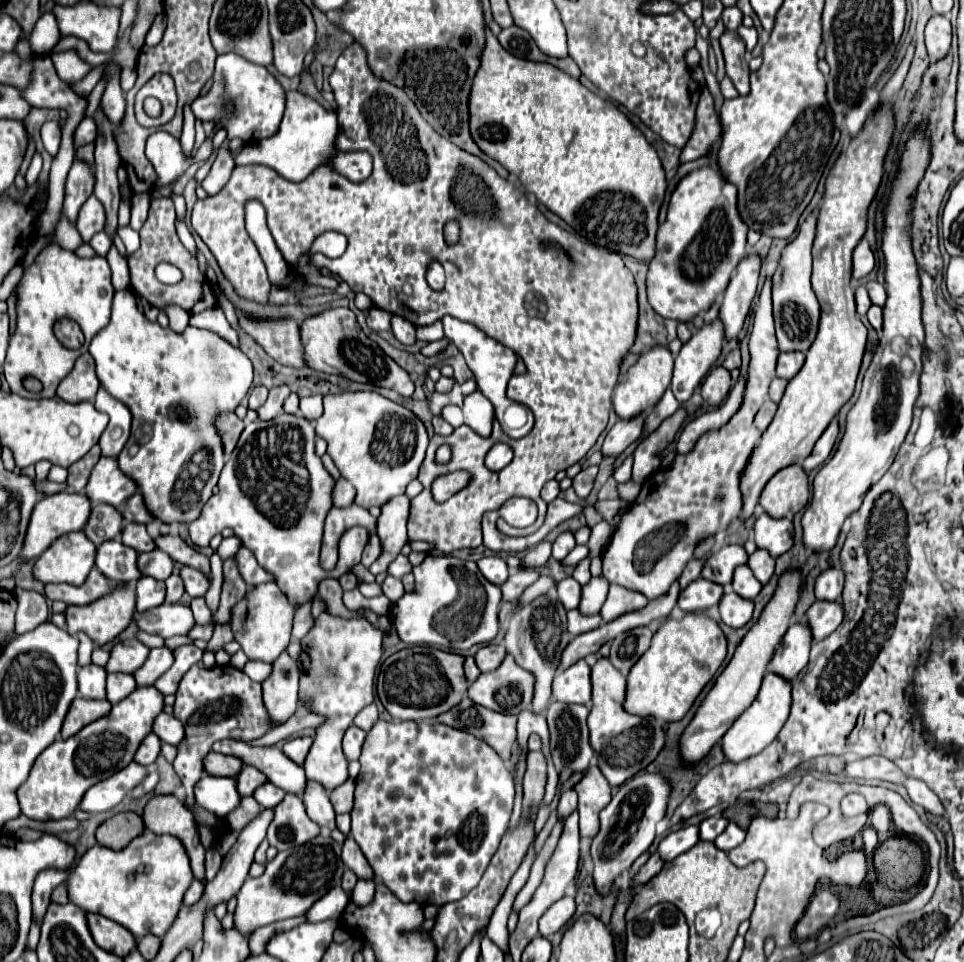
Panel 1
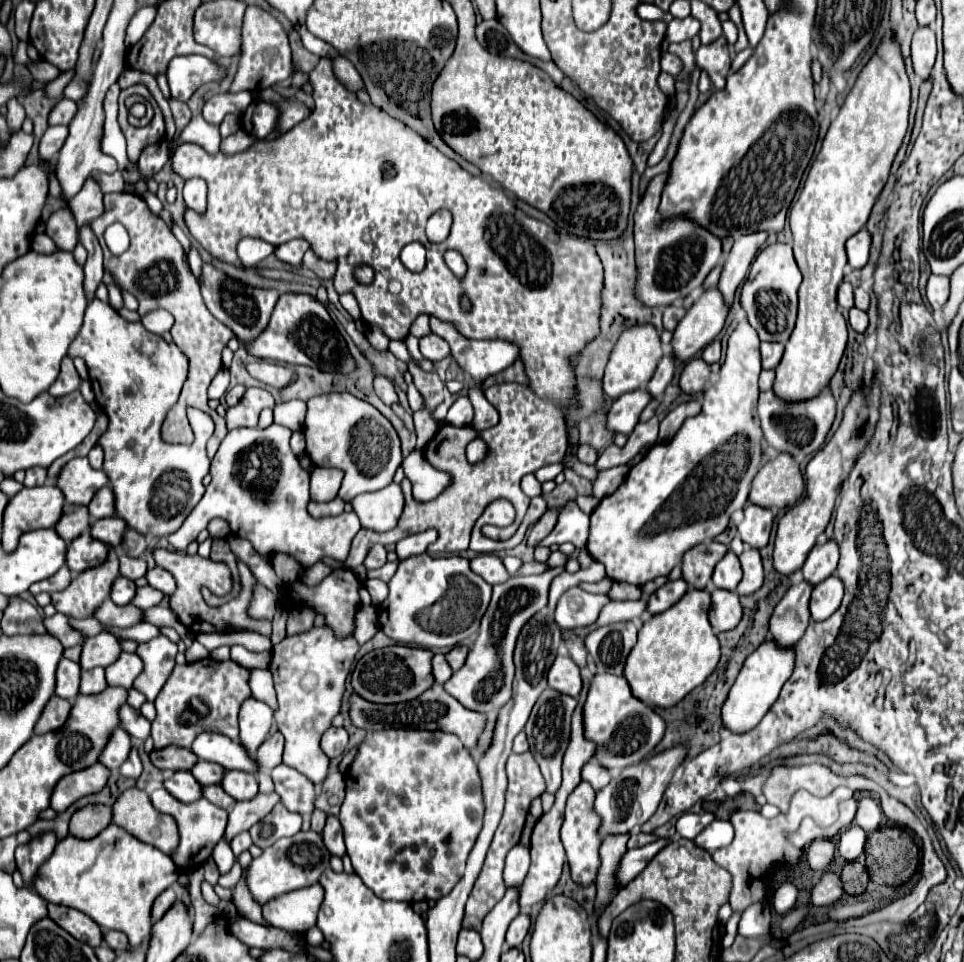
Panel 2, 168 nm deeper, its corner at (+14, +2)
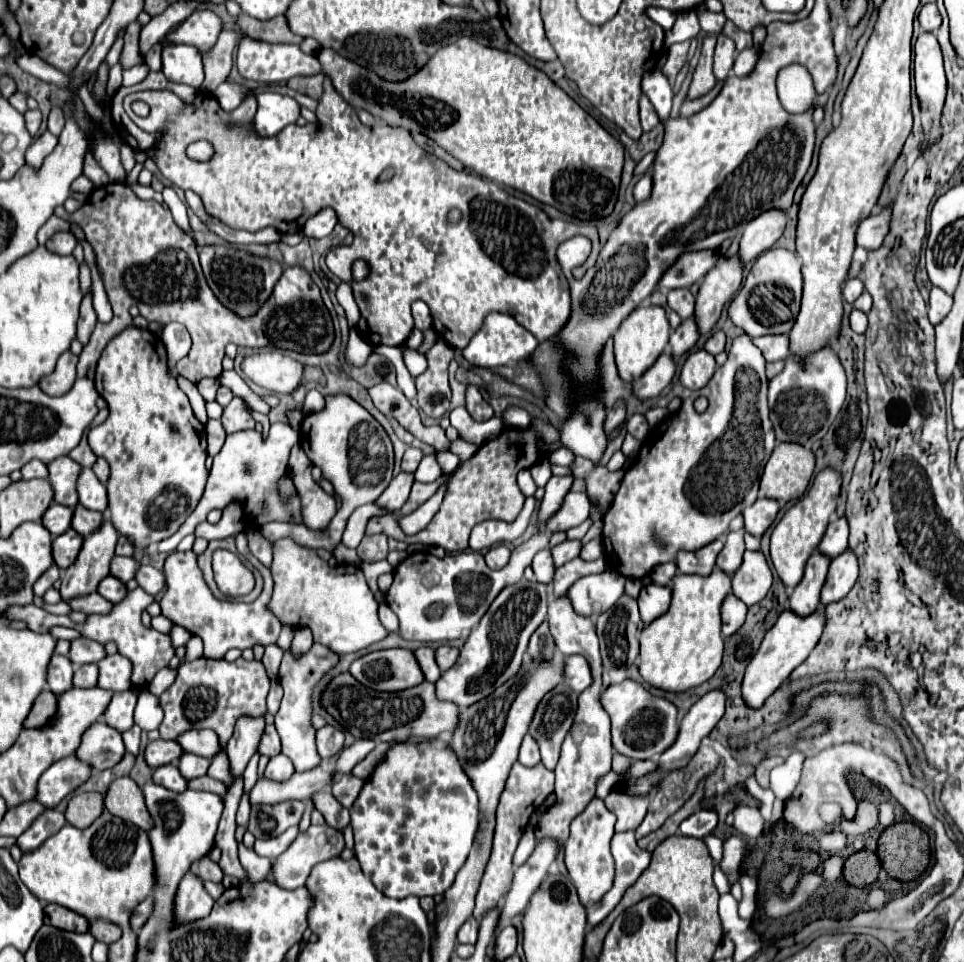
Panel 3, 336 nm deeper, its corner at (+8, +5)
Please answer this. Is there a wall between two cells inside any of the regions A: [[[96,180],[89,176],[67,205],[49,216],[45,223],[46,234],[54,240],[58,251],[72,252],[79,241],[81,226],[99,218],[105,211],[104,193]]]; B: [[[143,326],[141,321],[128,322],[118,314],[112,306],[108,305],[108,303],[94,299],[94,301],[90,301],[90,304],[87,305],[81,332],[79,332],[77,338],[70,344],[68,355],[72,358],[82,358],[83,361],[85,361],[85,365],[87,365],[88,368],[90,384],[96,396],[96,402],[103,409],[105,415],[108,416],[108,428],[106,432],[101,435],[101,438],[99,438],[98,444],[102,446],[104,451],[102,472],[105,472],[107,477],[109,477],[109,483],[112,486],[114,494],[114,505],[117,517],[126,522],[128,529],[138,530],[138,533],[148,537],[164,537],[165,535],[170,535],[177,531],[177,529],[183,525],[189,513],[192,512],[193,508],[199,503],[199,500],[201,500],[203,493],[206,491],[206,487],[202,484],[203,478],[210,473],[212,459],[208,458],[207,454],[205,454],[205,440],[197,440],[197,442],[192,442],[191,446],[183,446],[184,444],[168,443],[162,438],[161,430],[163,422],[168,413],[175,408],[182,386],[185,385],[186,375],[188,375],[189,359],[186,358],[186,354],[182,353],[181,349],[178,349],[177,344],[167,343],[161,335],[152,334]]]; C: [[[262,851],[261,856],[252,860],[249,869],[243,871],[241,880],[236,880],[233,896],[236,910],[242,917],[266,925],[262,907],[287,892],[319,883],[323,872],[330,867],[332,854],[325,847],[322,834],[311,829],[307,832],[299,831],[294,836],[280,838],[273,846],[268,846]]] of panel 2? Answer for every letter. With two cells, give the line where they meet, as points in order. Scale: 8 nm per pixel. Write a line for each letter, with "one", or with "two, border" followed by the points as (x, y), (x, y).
A: two, border (66, 205), (72, 212), (77, 232)
B: one
C: two, border (246, 871), (243, 882), (252, 899), (261, 907)

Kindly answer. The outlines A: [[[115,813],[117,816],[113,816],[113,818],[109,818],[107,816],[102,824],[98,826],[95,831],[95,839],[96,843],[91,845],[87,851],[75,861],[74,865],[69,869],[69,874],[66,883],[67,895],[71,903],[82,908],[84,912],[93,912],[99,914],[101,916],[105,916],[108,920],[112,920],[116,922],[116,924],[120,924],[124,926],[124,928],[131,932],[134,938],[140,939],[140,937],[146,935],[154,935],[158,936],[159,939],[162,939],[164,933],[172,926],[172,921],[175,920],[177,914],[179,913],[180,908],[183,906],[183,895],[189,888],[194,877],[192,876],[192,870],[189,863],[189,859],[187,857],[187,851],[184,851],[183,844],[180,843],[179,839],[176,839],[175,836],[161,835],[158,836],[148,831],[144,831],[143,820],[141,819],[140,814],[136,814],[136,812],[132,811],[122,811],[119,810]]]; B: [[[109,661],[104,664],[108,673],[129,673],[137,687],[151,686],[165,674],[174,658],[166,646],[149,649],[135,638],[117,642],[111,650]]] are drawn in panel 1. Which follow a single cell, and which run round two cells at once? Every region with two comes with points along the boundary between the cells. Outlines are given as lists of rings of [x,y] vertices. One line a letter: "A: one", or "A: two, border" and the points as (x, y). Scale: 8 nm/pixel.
A: two, border (143, 831), (133, 837), (124, 847), (118, 849), (96, 843)
B: two, border (150, 649), (143, 662), (131, 674)

